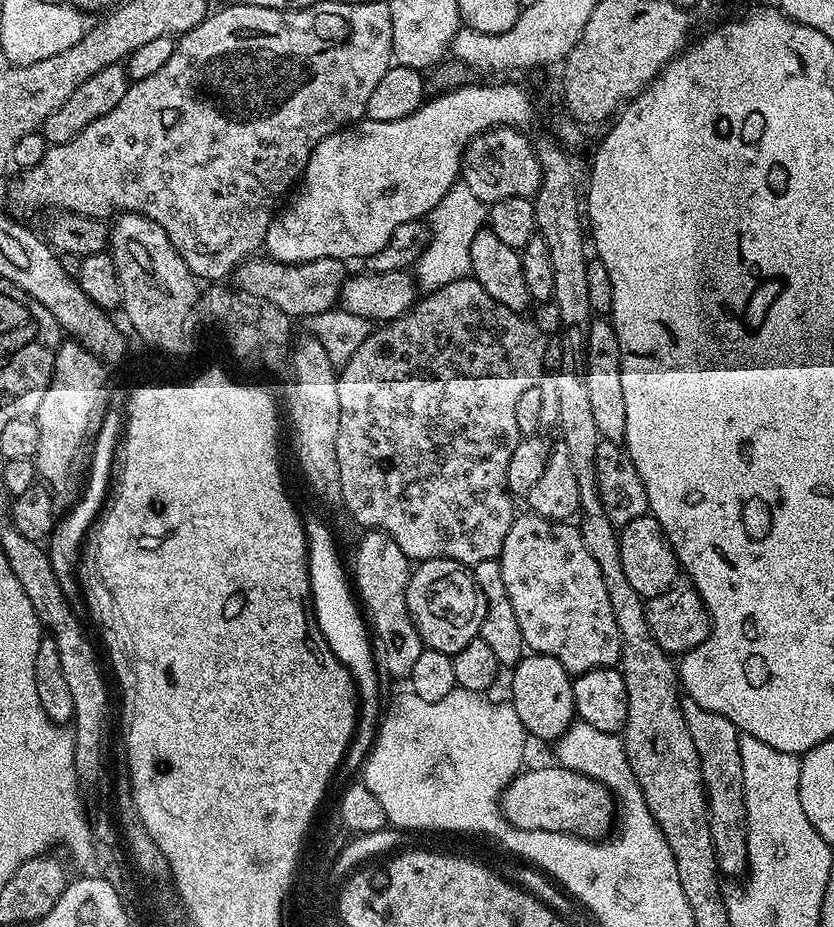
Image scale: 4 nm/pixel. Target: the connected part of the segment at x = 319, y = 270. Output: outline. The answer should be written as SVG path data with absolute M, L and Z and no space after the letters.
M249 258L239 264L234 273L235 287L246 294L270 303L289 318L311 318L323 312L333 311L340 298L340 287L345 282L345 261L334 258L318 258L301 264L283 264L271 258Z

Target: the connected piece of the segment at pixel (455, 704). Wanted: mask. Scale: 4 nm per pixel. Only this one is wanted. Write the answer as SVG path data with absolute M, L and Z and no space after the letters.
M464 688L451 691L436 703L425 702L410 690L404 692L391 702L389 708L387 705L360 776L362 783L378 799L385 819L393 827L406 832L442 830L486 834L548 874L547 862L536 856L536 840L556 836L559 832L514 828L499 811L499 797L505 786L519 775L523 767L524 746L528 742L527 732L511 703L494 702L481 692Z

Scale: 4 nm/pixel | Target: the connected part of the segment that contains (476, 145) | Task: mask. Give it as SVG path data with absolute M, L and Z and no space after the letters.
M501 126L480 132L469 140L460 157L460 176L466 186L470 186L470 194L478 198L485 206L491 206L502 198L518 198L519 196L535 197L540 188L540 163L536 157L535 147L524 137L523 131Z

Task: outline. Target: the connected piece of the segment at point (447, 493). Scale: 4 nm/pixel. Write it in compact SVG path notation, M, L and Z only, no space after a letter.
M465 278L462 280L455 280L446 286L429 291L425 298L417 299L416 303L404 312L396 320L390 320L379 325L377 330L369 331L366 342L362 342L362 346L358 346L358 350L354 350L354 354L350 358L350 362L346 362L344 368L339 369L336 381L338 382L338 442L336 443L336 453L338 454L338 474L340 479L338 481L338 493L344 499L344 504L348 507L348 512L361 524L361 529L375 530L378 532L385 532L390 538L394 538L394 542L398 542L399 548L402 549L402 554L408 556L409 561L419 562L422 560L456 560L462 565L471 566L478 562L486 562L487 560L495 560L499 557L502 550L502 542L506 542L506 534L510 534L510 526L513 520L516 519L517 509L512 509L514 497L508 491L508 479L506 478L506 470L510 470L510 458L514 458L514 450L518 446L521 434L518 430L518 422L515 416L518 415L518 402L522 399L522 393L531 388L537 387L540 383L541 376L546 371L546 357L550 347L550 341L544 337L544 332L532 320L527 320L527 315L510 310L506 306L502 306L502 302L494 302L494 298L490 298L490 294L486 294L486 290L482 290L482 286L477 280Z

